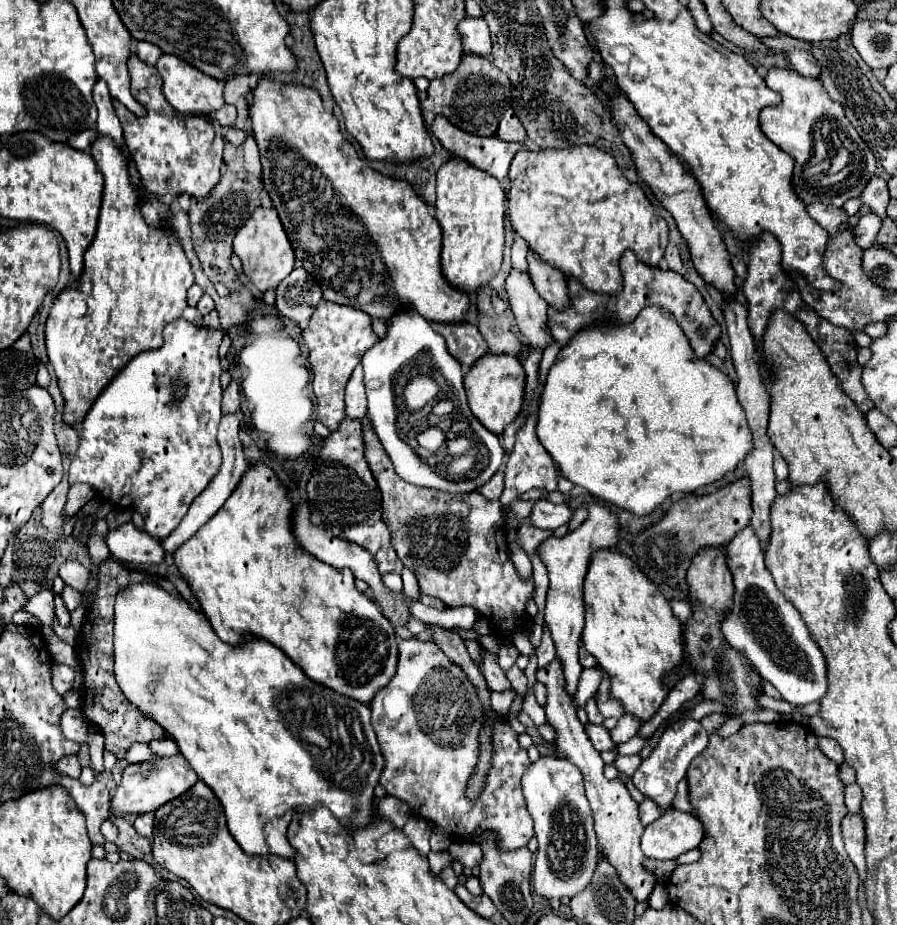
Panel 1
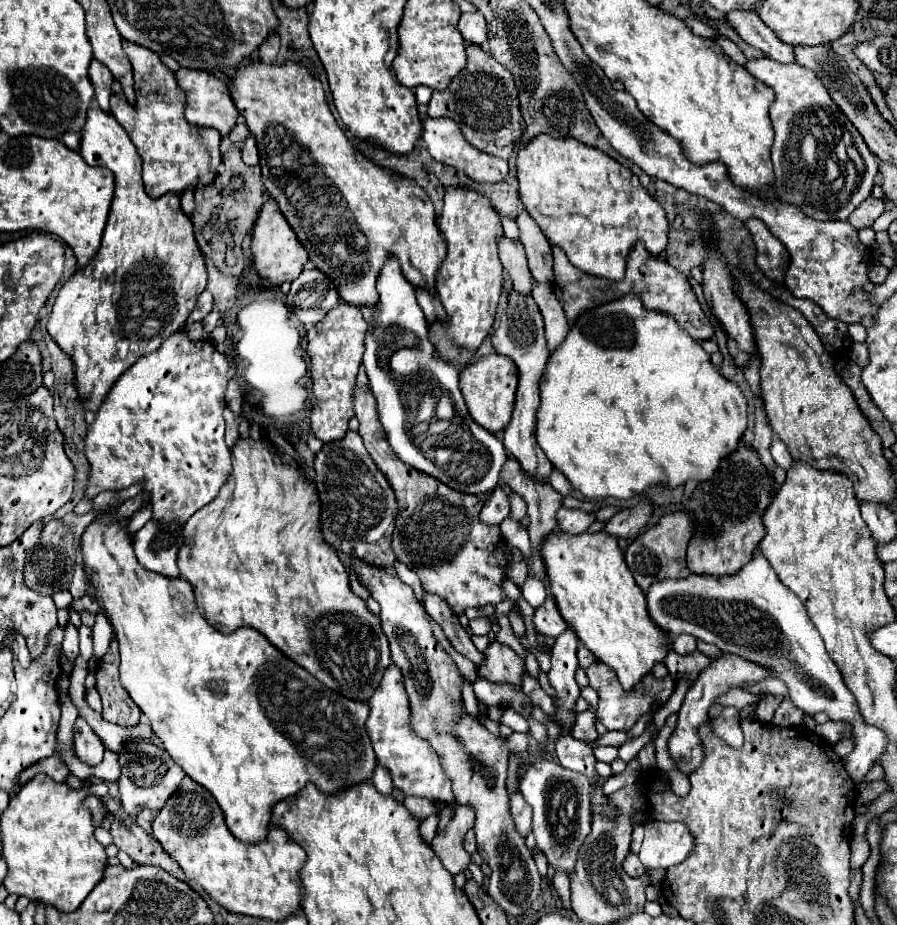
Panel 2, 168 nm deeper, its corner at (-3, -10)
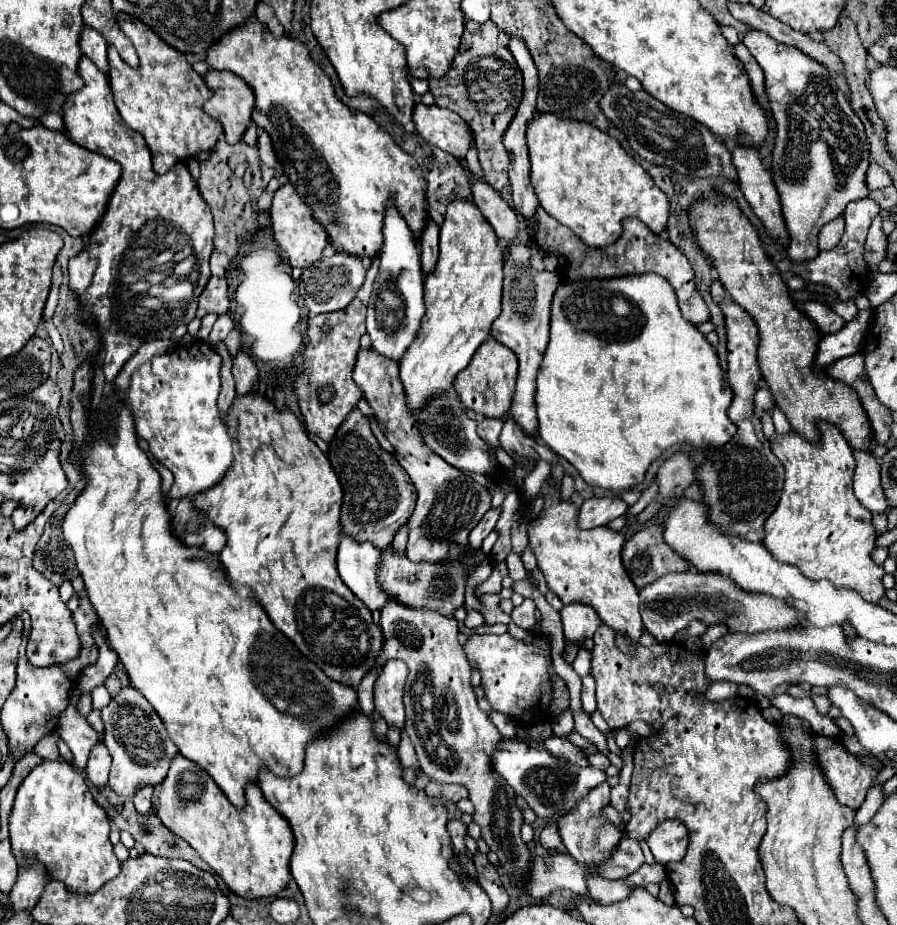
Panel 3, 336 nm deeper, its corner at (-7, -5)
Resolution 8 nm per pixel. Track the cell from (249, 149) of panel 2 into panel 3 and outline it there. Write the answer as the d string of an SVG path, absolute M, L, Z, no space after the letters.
M266 131L260 133L260 137L258 137L258 153L260 153L260 159L264 165L268 165L268 167L278 165L278 159L274 155L274 145L270 143L270 135Z

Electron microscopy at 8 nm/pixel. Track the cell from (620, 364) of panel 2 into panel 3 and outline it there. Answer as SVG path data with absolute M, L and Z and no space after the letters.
M656 273L632 275L620 279L580 279L580 281L560 281L552 299L552 319L550 319L550 341L544 351L544 359L536 377L536 409L538 409L538 433L546 445L564 455L582 475L588 485L596 485L612 491L626 491L642 483L646 469L654 459L662 455L662 449L670 449L680 443L690 443L694 447L722 447L736 433L734 423L728 419L726 411L732 403L732 389L724 379L714 347L698 331L696 325L686 321L676 303L676 293L666 279Z

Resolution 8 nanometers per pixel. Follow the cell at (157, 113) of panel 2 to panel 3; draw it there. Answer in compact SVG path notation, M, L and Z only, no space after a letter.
M116 15L116 19L122 31L134 43L140 65L130 67L120 59L116 47L108 47L108 81L124 123L142 133L146 139L152 151L154 171L162 175L180 159L188 161L190 157L202 157L204 153L212 151L222 133L222 125L204 113L204 103L212 95L206 81L188 65L180 51L174 51L174 47L168 43L162 43L162 39L158 39L150 27L134 21L132 15Z

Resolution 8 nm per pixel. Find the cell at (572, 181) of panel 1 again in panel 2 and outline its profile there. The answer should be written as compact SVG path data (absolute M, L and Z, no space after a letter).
M540 134L518 150L516 170L520 200L526 212L538 228L542 228L548 244L562 248L568 260L582 272L618 282L625 276L626 256L636 242L644 242L652 256L660 256L666 250L668 220L664 208L642 188L632 170L606 156L602 150L590 148L578 140L554 140L548 134Z

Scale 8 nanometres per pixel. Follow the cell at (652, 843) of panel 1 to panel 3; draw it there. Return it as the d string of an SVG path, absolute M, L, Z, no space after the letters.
M666 819L650 833L646 843L660 865L666 865L670 861L680 861L686 855L688 829L678 819Z

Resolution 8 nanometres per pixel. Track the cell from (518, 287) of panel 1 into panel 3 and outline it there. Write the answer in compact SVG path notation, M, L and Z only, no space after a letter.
M472 175L472 195L474 203L484 215L484 219L494 227L496 235L508 245L516 239L518 217L514 209L502 199L502 195L490 187L482 177Z

